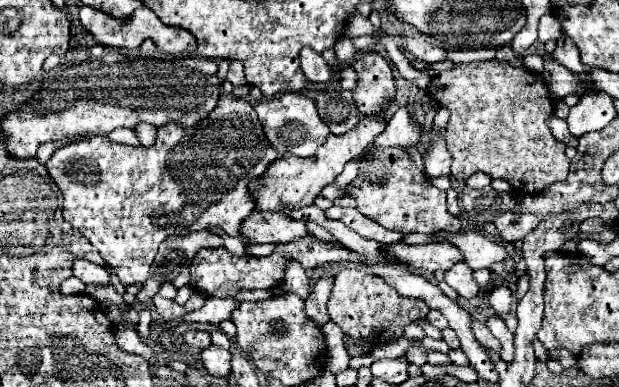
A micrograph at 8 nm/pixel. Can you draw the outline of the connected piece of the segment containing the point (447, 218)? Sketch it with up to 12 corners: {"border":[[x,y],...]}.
{"border":[[378,148],[348,194],[388,230],[458,232],[446,192]]}

